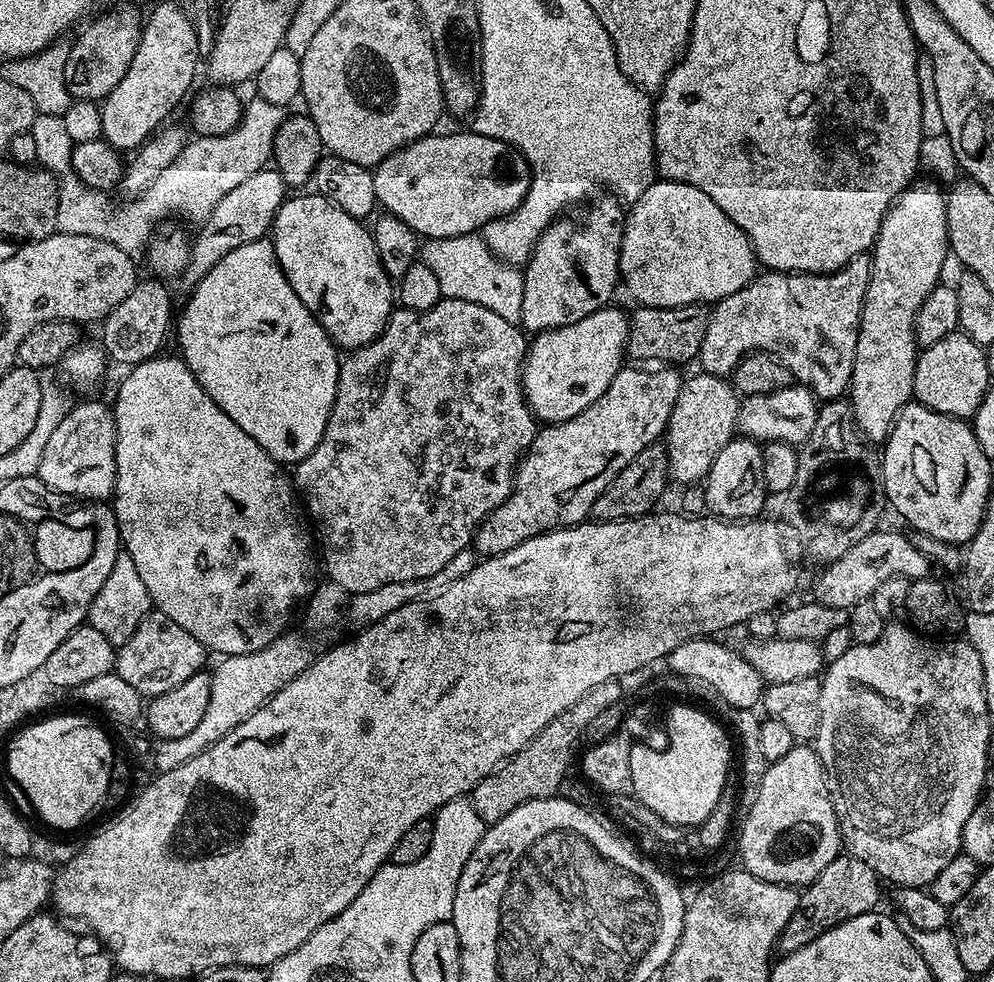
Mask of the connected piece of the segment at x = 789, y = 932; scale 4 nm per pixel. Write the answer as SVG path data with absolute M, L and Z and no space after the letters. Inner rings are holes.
M851 854L836 856L834 862L830 862L830 866L826 866L826 870L822 870L822 874L800 892L798 908L784 927L783 939L789 940L792 948L800 948L804 941L813 940L820 932L873 911L879 905L876 903L880 900L880 887L880 877L862 858Z

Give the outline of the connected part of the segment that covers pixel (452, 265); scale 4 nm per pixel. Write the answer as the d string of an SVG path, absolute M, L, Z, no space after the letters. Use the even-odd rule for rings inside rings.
M472 233L425 241L421 245L420 260L437 277L443 299L474 302L476 305L486 306L486 310L494 310L494 314L506 318L506 322L520 324L523 271L517 265L494 255L481 235Z

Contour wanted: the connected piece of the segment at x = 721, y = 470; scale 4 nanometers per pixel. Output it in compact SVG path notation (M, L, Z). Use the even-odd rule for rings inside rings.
M734 438L718 450L718 458L702 480L704 502L709 513L726 520L746 520L761 515L764 508L764 475L762 474L762 447L757 441Z

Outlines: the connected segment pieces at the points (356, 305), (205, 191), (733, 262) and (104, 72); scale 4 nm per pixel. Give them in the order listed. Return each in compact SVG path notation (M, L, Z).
M292 196L272 219L270 239L279 264L284 271L288 285L302 298L302 302L312 311L314 318L326 330L326 334L340 350L361 348L380 336L381 330L391 318L394 311L394 281L386 274L374 246L374 238L359 219L337 204L332 204L325 196Z
M253 95L244 106L244 119L241 120L239 128L235 128L230 134L221 136L196 136L189 139L184 145L182 154L162 170L154 182L145 192L125 199L125 204L112 204L108 201L109 193L107 191L91 188L78 178L78 174L72 169L72 141L66 136L66 126L61 117L37 115L36 121L32 123L30 135L34 138L38 146L37 161L49 172L58 174L58 218L56 219L56 232L65 232L66 234L82 234L83 236L93 236L99 240L110 242L118 246L118 250L125 252L127 256L133 258L139 257L145 251L146 245L152 239L154 229L159 225L159 220L164 220L167 216L181 216L184 220L189 220L192 226L199 226L204 223L206 218L210 218L210 210L234 190L234 186L239 186L250 174L258 174L258 170L269 167L273 159L275 150L275 135L278 134L279 127L282 126L286 117L285 105L268 102L266 98Z
M657 179L649 188L645 188L644 193L637 200L631 201L624 217L624 233L622 234L622 246L620 247L620 280L628 287L628 292L637 301L637 305L646 307L680 307L683 304L707 305L709 302L715 302L726 298L730 294L738 294L738 290L746 287L750 281L755 280L758 275L758 261L756 252L752 249L752 243L746 238L746 234L739 226L732 221L713 200L698 186L683 184L677 180Z
M132 6L103 11L69 47L66 60L66 86L73 99L101 101L118 86L140 41L142 16Z

